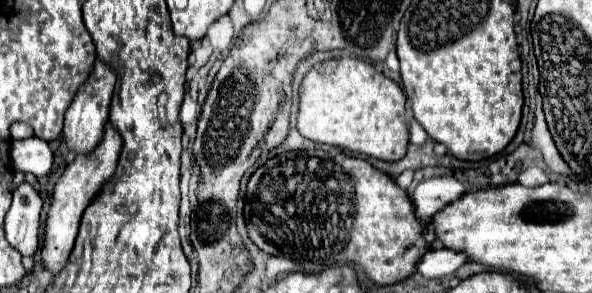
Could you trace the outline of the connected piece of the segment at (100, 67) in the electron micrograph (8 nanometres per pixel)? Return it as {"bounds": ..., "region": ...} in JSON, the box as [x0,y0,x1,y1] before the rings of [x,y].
{"bounds":[64,60,116,154],"region":[[[96,60],[90,78],[80,86],[74,102],[66,110],[64,142],[66,142],[70,152],[88,154],[102,142],[102,132],[104,132],[106,122],[108,122],[108,106],[110,106],[110,98],[112,98],[112,92],[114,92],[114,84],[116,84],[114,72],[106,64]]]}

